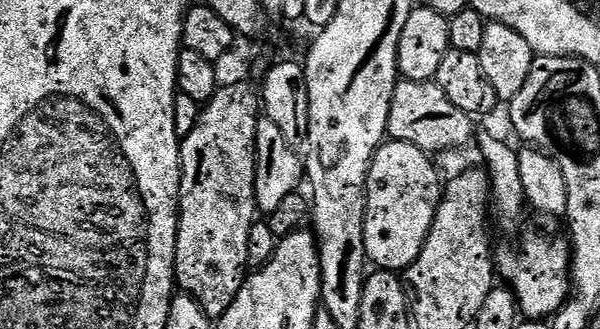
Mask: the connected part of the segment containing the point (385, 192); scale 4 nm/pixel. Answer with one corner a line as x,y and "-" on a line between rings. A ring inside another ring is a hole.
392,139
375,151
367,174
367,213
363,217
363,240
368,260
375,263
376,268
396,273
406,272
417,261
428,235
431,234
431,228
436,224
435,214
439,211
445,190
444,180
439,180
439,173
431,159
432,156
420,147

